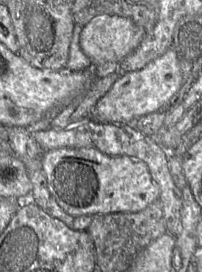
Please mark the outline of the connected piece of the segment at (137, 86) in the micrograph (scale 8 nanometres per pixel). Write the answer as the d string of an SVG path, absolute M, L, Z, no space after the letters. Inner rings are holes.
M170 48L142 69L121 73L109 92L96 103L92 120L98 123L131 124L140 117L166 106L180 90L183 81L177 55Z

